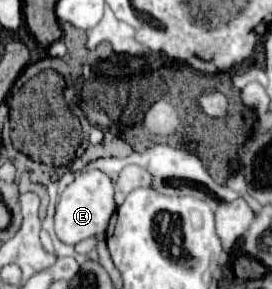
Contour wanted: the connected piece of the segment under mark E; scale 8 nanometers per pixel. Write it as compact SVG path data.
M86 169L76 175L76 179L64 189L64 193L60 197L60 203L58 203L56 215L54 215L56 235L60 241L64 241L68 245L76 245L82 239L102 235L102 233L106 233L108 221L114 211L116 211L114 185L112 185L110 177L98 169Z

